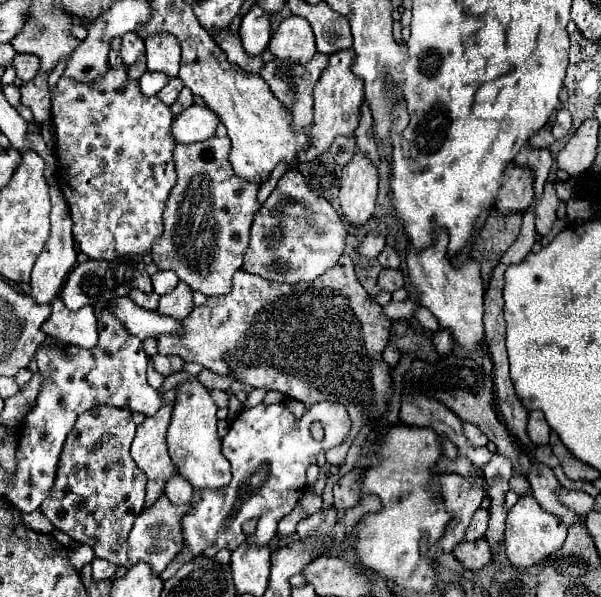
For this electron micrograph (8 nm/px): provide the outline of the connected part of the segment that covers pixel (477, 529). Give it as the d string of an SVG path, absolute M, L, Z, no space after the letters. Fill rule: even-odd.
M479 508L479 510L473 514L473 520L471 520L469 528L467 528L465 540L467 540L467 542L473 542L473 540L477 540L477 538L483 538L483 536L485 536L485 530L487 530L487 522L489 522L489 512Z

